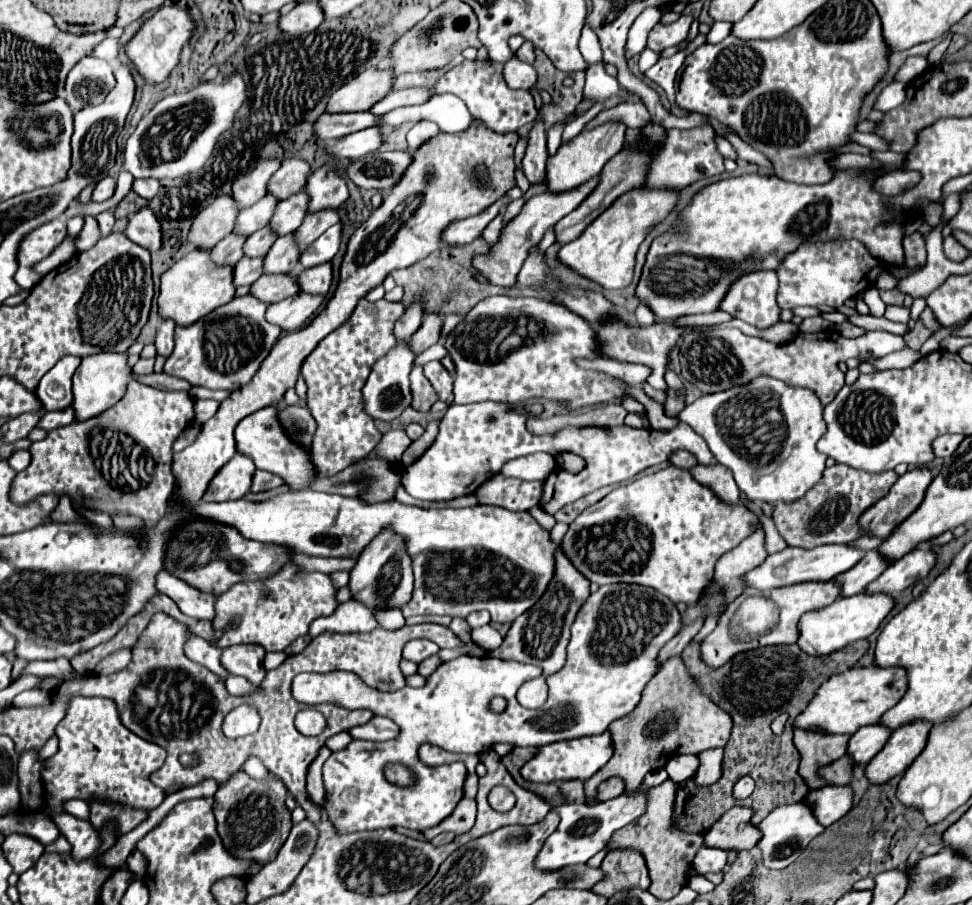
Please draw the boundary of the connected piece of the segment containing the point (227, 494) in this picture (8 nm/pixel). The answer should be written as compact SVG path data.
M234 455L232 461L228 461L216 477L210 481L204 501L232 501L232 499L242 499L250 491L252 483L252 473L254 473L254 463L246 455Z

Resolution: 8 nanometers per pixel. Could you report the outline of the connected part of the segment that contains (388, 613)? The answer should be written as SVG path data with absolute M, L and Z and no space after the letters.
M396 607L376 609L374 615L376 615L376 621L380 623L380 627L384 627L384 629L400 629L400 627L404 627L404 617L402 617L400 609L396 609Z

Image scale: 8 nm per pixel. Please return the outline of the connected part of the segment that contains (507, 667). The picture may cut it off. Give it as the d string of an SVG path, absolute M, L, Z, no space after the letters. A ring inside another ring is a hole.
M624 583L600 587L578 611L572 625L566 665L546 677L548 699L538 709L524 709L516 701L516 691L522 683L540 677L540 667L492 657L462 655L442 663L428 677L424 687L404 687L396 693L364 687L358 675L346 671L296 675L292 681L292 695L300 703L336 703L346 709L370 709L400 725L400 735L392 741L352 741L346 749L332 753L324 765L324 809L328 811L328 819L342 833L378 827L424 831L438 825L463 798L467 770L464 763L416 766L418 745L432 743L452 753L484 753L494 743L542 747L564 739L604 733L612 721L634 711L646 683L658 671L658 651L680 627L680 611L656 589ZM494 695L504 697L508 703L506 711L500 715L488 711L488 703ZM386 763L408 765L418 775L418 783L412 787L390 785L382 775Z

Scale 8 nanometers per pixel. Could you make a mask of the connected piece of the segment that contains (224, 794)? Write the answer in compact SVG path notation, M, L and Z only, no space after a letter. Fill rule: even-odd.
M238 771L228 783L222 783L214 795L214 815L224 847L240 859L272 861L292 829L290 811L284 805L286 793L284 783L272 773L266 779L252 779L244 771Z

